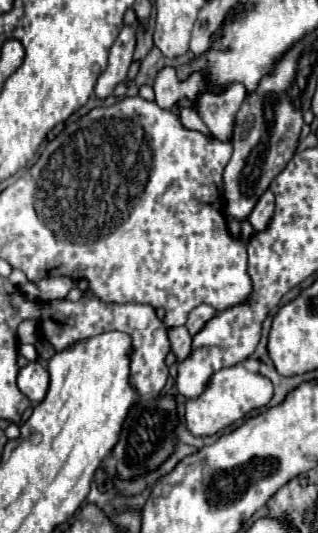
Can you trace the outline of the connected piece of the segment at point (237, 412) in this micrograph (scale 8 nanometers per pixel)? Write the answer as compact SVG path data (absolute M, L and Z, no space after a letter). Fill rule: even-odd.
M233 365L229 369L217 371L201 397L187 403L187 427L197 437L215 435L225 427L231 427L235 421L245 419L251 411L265 407L273 397L273 383L261 373L249 373L243 365Z

